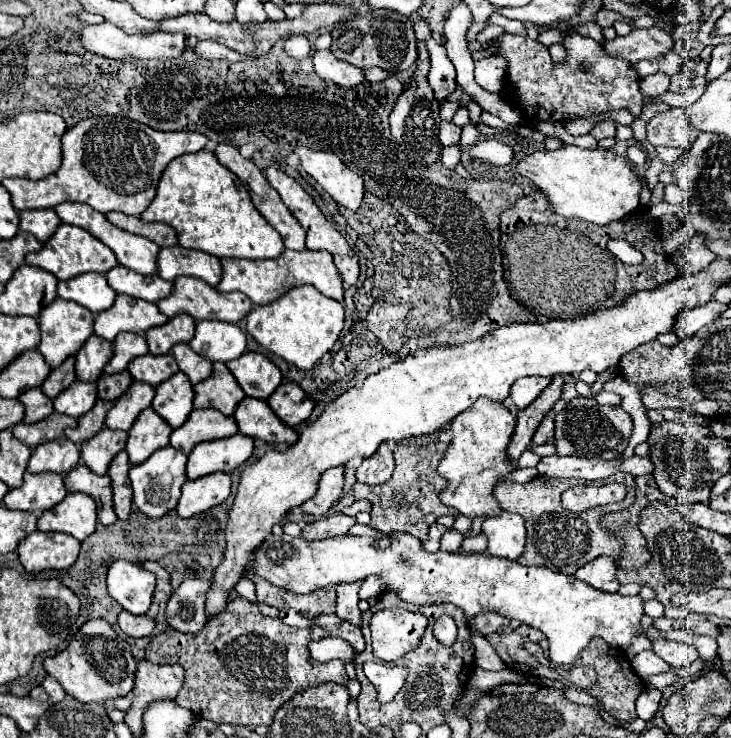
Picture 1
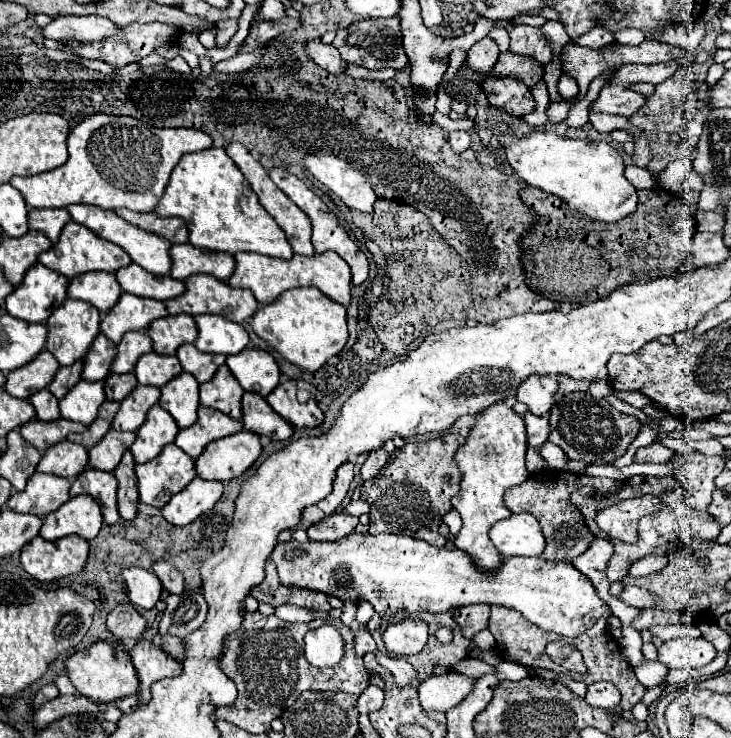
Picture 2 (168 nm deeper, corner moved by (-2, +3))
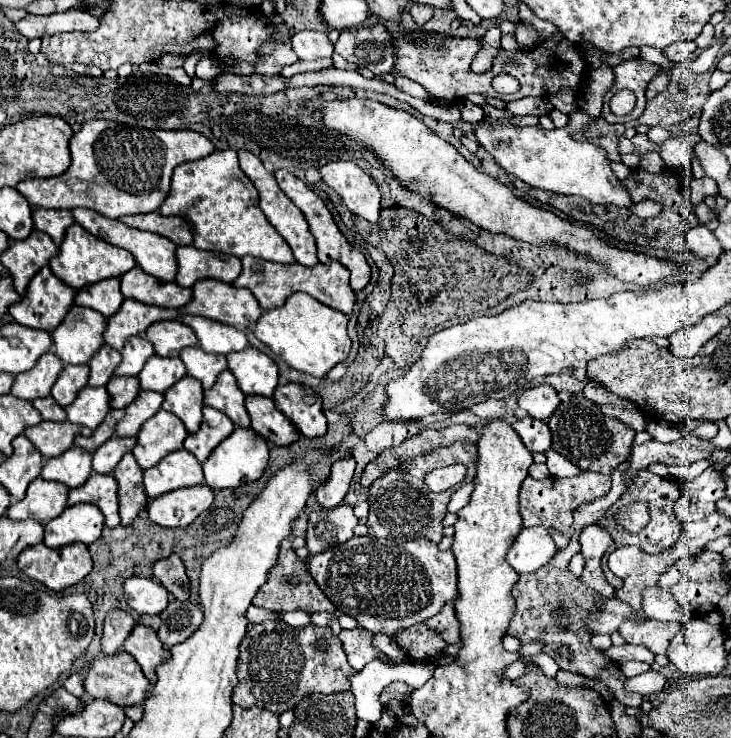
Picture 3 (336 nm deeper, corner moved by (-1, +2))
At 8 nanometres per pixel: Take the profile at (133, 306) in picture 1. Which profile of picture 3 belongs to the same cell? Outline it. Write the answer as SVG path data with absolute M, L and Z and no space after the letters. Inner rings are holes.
M125 299L119 311L107 321L105 343L121 351L129 337L145 333L147 327L157 321L171 321L177 317L179 317L179 311L175 309L163 309L163 307L145 305L133 299Z

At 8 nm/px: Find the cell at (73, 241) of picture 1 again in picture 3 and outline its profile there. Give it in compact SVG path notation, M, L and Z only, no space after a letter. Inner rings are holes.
M73 223L67 233L65 233L65 241L59 247L59 255L53 257L49 261L49 267L53 269L53 273L65 281L67 285L75 287L75 289L83 289L85 285L103 281L103 279L111 279L111 277L121 277L127 271L131 271L135 267L135 257L125 251L119 249L95 235L91 235L87 229L83 229L79 223Z

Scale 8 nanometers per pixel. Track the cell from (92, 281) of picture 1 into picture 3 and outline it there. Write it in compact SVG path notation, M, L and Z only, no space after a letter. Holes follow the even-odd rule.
M103 279L101 283L83 287L81 291L77 291L75 297L75 305L95 309L105 317L111 317L121 307L123 301L125 297L119 289L119 279Z

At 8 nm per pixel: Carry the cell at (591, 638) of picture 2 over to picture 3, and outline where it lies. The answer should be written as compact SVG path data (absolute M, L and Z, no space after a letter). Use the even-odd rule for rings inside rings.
M627 461L625 465L621 465L621 467L617 467L617 471L613 473L613 487L611 487L611 493L609 493L607 497L595 499L593 503L587 503L585 507L575 509L575 513L573 513L573 517L575 517L575 521L573 521L575 533L573 533L569 545L567 545L565 549L557 551L557 555L553 557L553 561L547 563L545 567L541 567L539 571L519 575L519 581L517 581L515 587L513 587L516 609L510 621L507 634L521 639L523 645L533 641L543 642L545 645L544 652L547 653L547 655L551 655L551 657L561 665L561 669L573 671L573 673L581 673L581 675L585 675L585 677L589 677L589 679L597 679L597 681L605 683L605 685L613 691L615 699L619 699L623 705L627 705L627 707L639 707L641 701L643 701L643 697L641 697L641 695L629 695L629 693L623 689L625 677L623 677L621 669L617 667L617 663L613 663L611 659L603 657L601 651L593 649L591 643L589 643L593 633L589 633L589 631L586 630L587 615L599 609L599 606L604 601L603 597L597 595L597 593L593 593L587 585L583 585L583 583L581 583L573 573L569 573L569 569L567 569L571 557L573 557L575 553L581 551L581 545L579 545L579 533L581 533L581 529L583 529L585 525L593 523L593 521L599 521L599 519L607 513L607 509L623 495L623 491L625 491L623 471L625 471L627 467L629 467L629 461ZM559 608L568 609L570 625L567 629L559 629L559 627L555 625L555 617L557 617L557 610ZM559 647L567 647L569 653L571 653L573 657L571 657L571 659L559 657L559 651L557 651Z

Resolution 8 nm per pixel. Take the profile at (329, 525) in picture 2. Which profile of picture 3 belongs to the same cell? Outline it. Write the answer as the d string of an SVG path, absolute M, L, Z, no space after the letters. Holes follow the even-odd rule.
M339 505L335 509L321 509L309 515L307 549L311 555L333 549L353 537L357 517L351 505Z

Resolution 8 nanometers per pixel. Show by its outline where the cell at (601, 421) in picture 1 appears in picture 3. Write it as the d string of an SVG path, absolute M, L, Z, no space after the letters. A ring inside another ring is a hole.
M575 395L571 401L561 403L549 419L549 429L553 433L553 449L567 457L573 465L583 471L595 471L611 475L621 463L629 459L635 431L617 419L605 417L597 405L593 405L583 395Z

